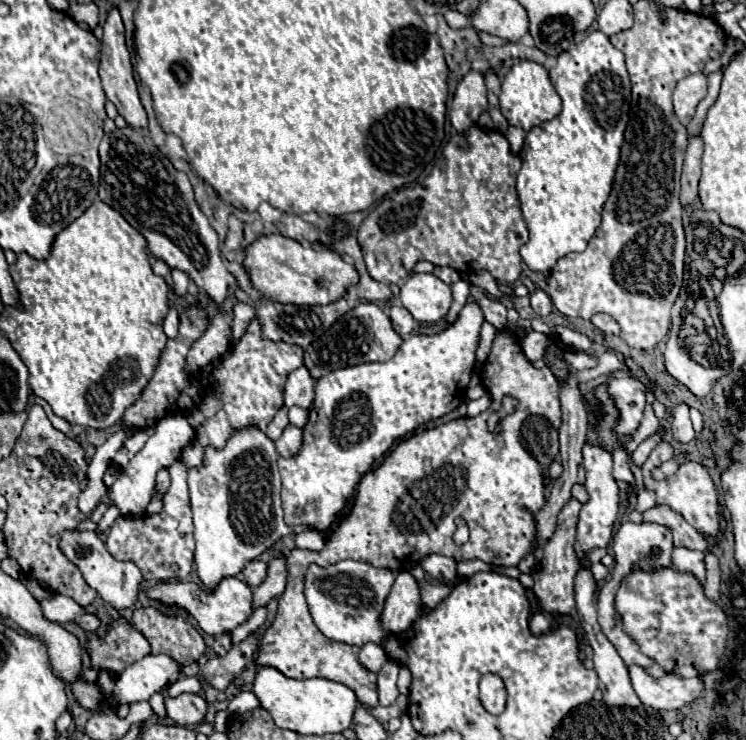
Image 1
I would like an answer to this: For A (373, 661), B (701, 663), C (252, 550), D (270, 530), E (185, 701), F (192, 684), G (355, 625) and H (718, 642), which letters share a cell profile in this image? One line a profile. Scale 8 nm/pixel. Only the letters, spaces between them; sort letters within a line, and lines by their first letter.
A
B H
C D
E
F
G

